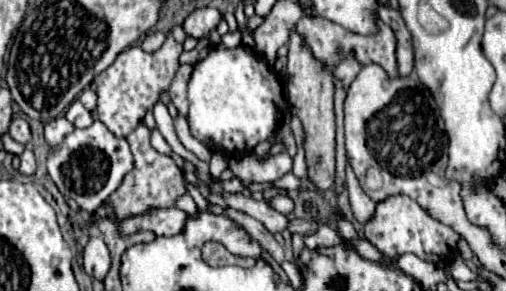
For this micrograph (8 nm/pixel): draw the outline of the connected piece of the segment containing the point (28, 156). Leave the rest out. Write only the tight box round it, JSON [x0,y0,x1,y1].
[20,150,36,174]

